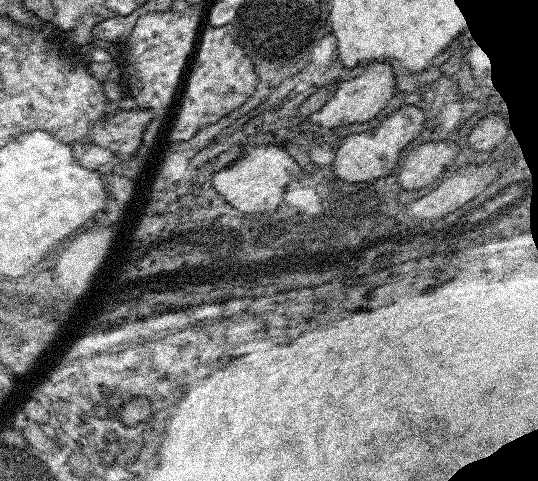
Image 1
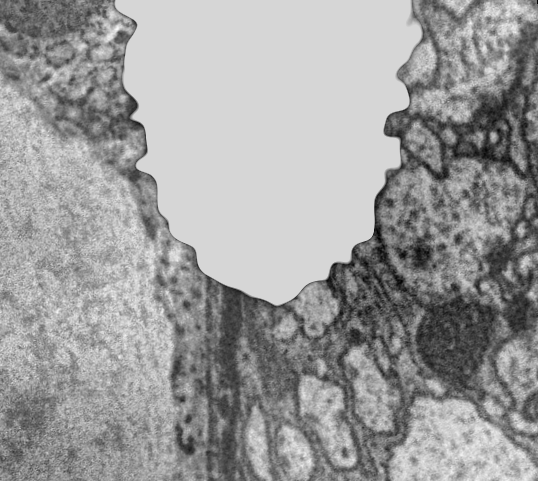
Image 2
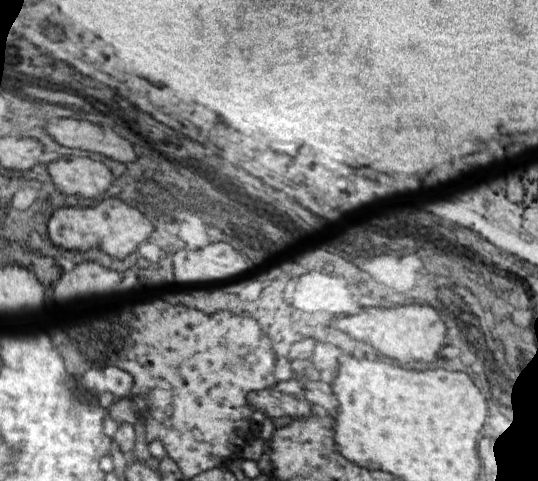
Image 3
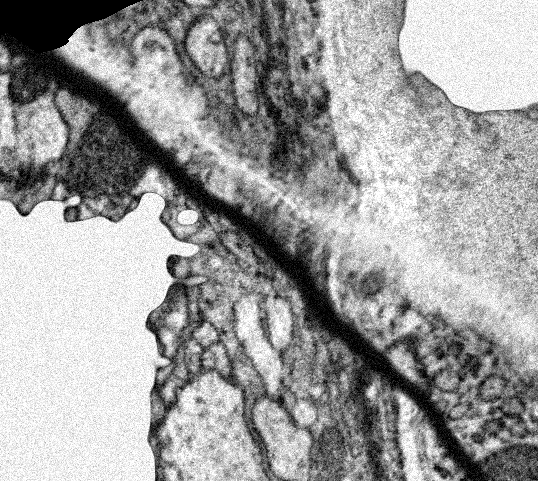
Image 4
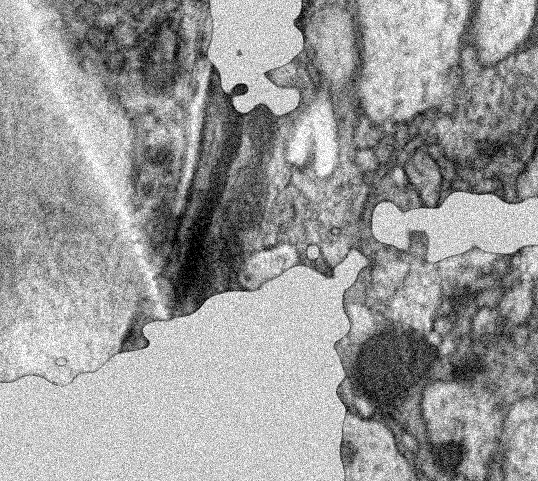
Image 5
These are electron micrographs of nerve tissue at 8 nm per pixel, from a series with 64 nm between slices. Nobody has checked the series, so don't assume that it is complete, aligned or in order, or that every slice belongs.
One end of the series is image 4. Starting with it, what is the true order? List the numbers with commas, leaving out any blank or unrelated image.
4, 5, 2, 3, 1

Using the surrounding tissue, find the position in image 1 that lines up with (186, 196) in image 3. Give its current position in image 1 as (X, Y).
(337, 226)

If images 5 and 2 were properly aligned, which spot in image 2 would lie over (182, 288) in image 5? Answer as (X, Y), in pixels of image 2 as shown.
(229, 325)

